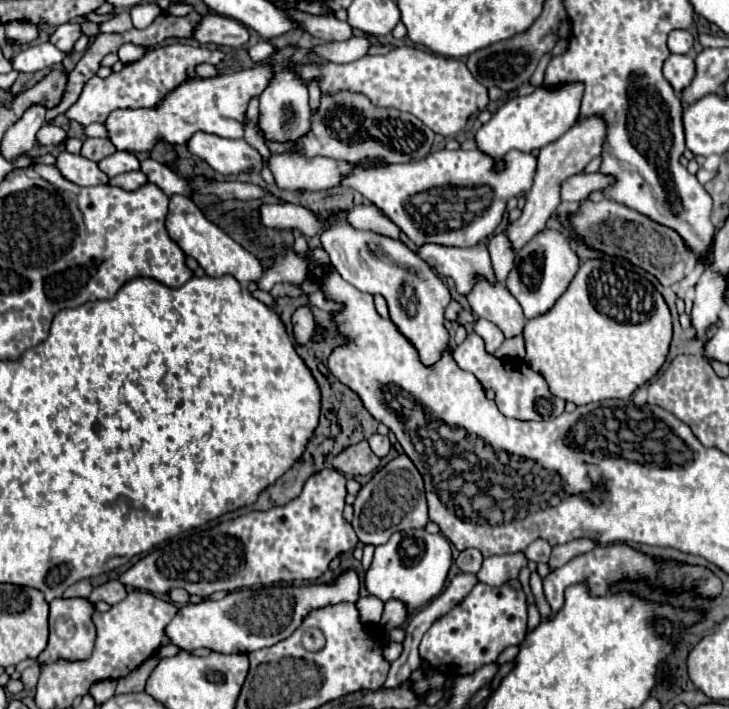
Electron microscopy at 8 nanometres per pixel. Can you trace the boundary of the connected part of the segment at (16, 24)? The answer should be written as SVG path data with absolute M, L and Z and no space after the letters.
M10 21L4 27L6 27L6 37L16 43L24 43L24 41L28 43L38 37L38 27L32 23L26 23L26 21Z

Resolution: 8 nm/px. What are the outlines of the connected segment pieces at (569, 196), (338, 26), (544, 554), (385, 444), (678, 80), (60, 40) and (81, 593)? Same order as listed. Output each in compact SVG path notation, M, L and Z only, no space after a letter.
M590 173L590 175L572 175L564 185L560 185L560 199L562 201L584 201L592 191L602 191L612 179L602 173Z
M288 9L286 13L294 21L302 23L310 35L314 35L322 41L348 41L348 37L354 37L352 27L344 21L338 21L336 17L314 17L314 15L300 13L296 9Z
M536 539L532 545L524 549L524 555L528 557L528 561L534 561L534 563L546 563L550 559L550 553L552 553L552 547L544 539Z
M372 435L370 439L368 439L368 443L370 443L370 449L378 455L378 457L384 457L384 455L388 455L388 451L390 451L390 441L388 441L388 437L386 435Z
M670 55L664 63L664 77L680 95L696 77L696 65L690 55Z
M66 23L66 25L60 25L54 35L50 35L50 43L54 43L58 49L70 53L74 41L76 41L80 35L82 35L82 33L80 33L80 27L78 27L78 25Z
M78 581L76 585L72 585L72 587L68 587L66 591L64 591L64 597L90 597L90 593L92 593L92 585L90 585L90 581Z

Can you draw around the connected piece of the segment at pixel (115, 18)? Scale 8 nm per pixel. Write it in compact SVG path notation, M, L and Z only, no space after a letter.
M118 9L112 13L112 19L100 23L100 33L124 33L132 29L133 24L130 21L130 13L126 9Z

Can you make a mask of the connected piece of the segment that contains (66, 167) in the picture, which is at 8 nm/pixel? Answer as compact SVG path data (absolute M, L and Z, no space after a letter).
M62 151L56 157L56 167L62 173L64 179L82 185L82 187L90 187L90 185L100 185L100 183L108 183L108 177L98 169L98 165L82 155L74 155L68 151Z

